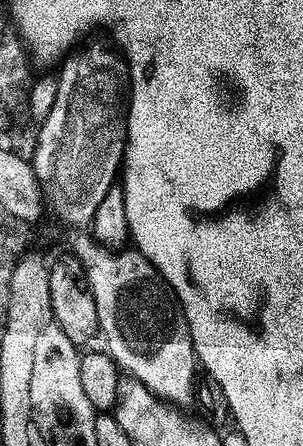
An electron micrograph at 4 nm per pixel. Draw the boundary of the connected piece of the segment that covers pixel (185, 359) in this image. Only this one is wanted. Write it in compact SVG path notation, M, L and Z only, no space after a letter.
M76 233L71 237L69 249L80 262L81 271L87 289L94 293L97 310L99 335L108 346L113 362L121 373L127 374L131 379L142 382L146 390L153 392L159 400L173 406L192 404L198 383L198 361L196 351L188 342L188 335L184 329L182 318L178 314L178 306L172 295L166 290L162 280L149 264L143 262L143 257L130 250L105 250L94 243L89 233Z

